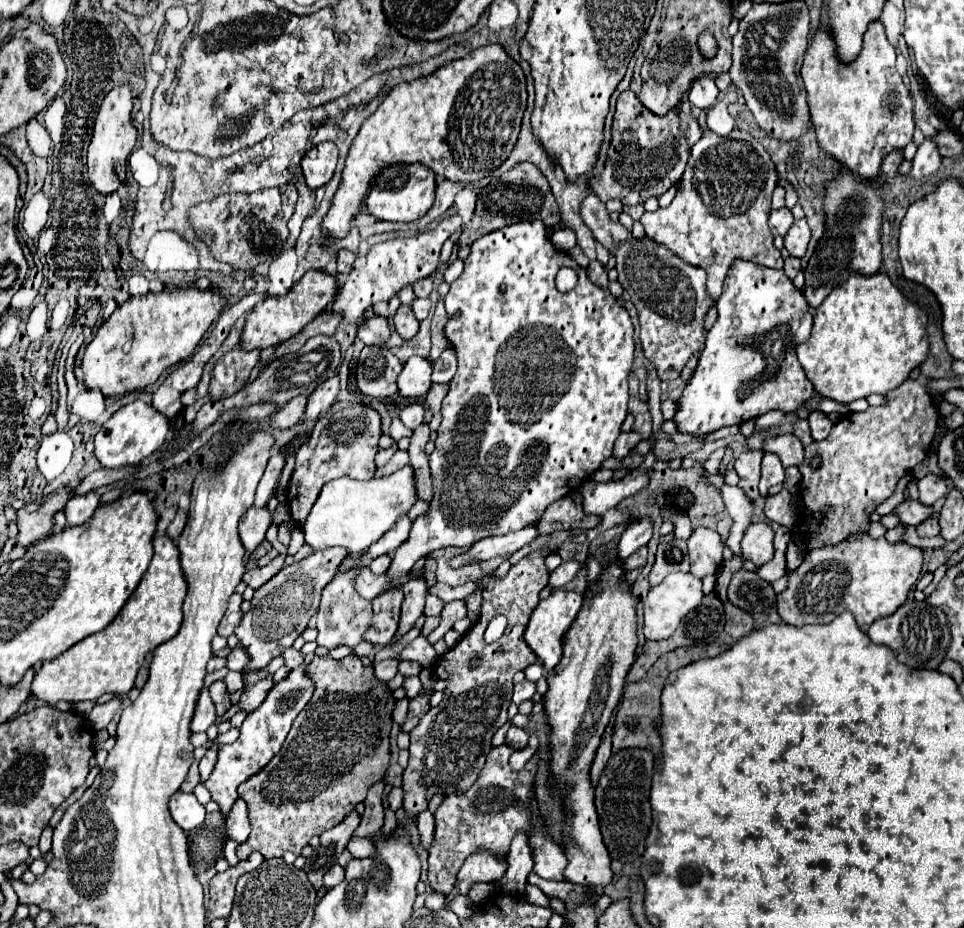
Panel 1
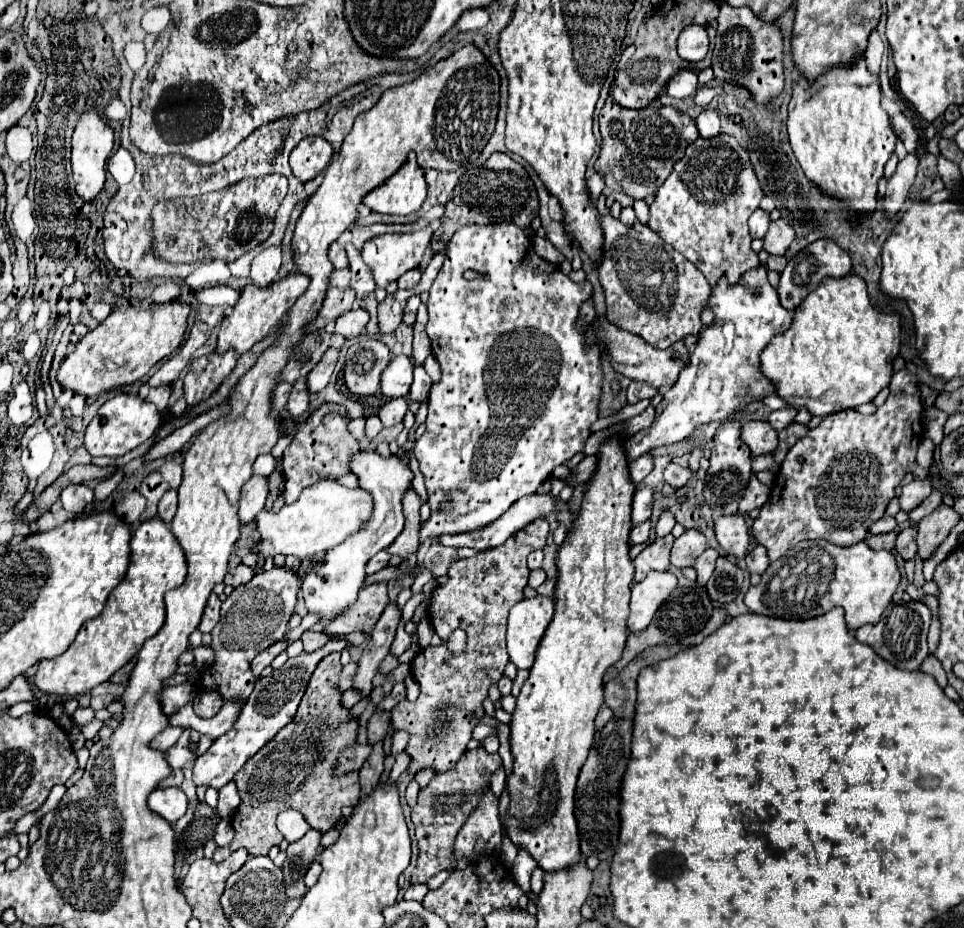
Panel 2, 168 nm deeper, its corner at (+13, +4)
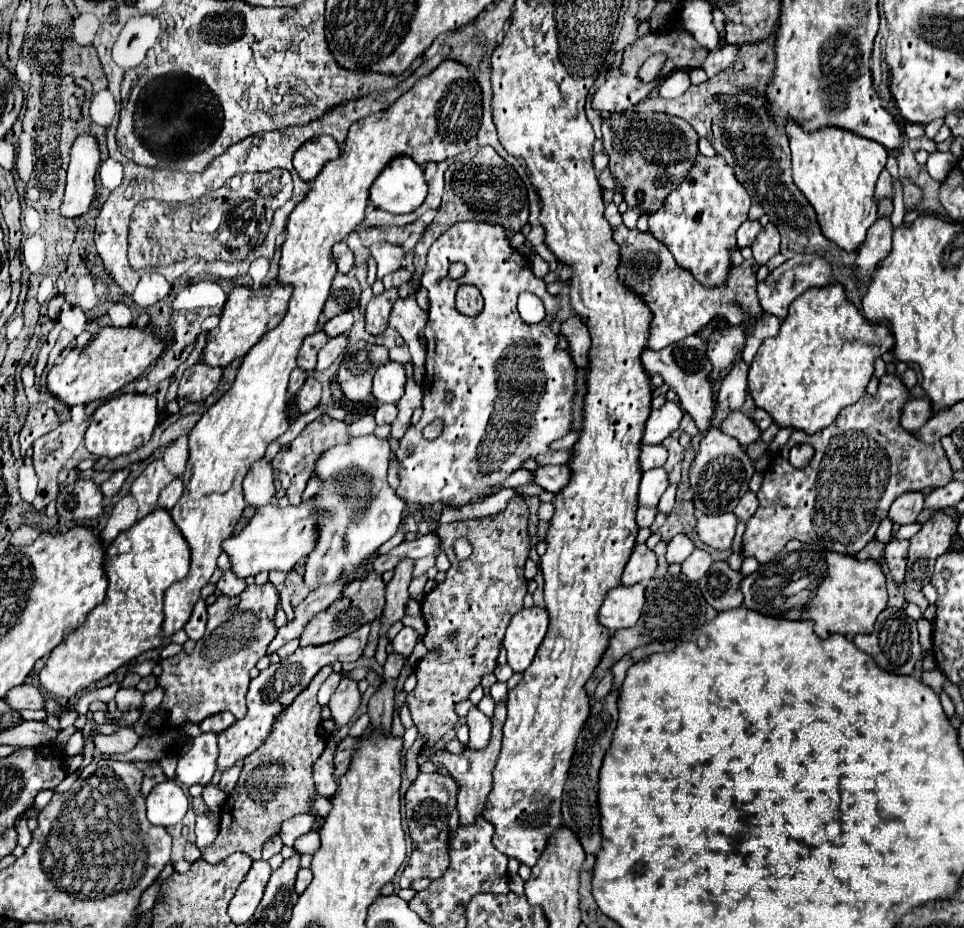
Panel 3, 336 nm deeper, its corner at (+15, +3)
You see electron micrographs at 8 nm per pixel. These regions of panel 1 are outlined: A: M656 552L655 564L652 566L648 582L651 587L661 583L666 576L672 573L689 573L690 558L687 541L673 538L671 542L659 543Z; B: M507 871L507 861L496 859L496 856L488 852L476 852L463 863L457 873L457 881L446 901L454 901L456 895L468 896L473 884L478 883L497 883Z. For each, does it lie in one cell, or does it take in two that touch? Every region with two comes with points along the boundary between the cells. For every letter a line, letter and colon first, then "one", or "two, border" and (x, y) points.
A: one
B: one

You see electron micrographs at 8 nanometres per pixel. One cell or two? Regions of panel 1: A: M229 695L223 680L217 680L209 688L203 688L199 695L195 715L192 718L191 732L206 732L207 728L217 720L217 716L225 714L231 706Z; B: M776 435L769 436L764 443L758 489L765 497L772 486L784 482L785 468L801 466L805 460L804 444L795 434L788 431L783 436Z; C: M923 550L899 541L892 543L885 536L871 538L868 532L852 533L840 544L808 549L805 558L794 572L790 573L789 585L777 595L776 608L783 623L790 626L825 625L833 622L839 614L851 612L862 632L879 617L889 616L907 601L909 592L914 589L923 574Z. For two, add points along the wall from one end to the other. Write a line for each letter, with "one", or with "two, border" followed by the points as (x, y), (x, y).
A: two, border (208, 688), (213, 702), (218, 715)
B: two, border (764, 452), (772, 451), (785, 467)
C: one

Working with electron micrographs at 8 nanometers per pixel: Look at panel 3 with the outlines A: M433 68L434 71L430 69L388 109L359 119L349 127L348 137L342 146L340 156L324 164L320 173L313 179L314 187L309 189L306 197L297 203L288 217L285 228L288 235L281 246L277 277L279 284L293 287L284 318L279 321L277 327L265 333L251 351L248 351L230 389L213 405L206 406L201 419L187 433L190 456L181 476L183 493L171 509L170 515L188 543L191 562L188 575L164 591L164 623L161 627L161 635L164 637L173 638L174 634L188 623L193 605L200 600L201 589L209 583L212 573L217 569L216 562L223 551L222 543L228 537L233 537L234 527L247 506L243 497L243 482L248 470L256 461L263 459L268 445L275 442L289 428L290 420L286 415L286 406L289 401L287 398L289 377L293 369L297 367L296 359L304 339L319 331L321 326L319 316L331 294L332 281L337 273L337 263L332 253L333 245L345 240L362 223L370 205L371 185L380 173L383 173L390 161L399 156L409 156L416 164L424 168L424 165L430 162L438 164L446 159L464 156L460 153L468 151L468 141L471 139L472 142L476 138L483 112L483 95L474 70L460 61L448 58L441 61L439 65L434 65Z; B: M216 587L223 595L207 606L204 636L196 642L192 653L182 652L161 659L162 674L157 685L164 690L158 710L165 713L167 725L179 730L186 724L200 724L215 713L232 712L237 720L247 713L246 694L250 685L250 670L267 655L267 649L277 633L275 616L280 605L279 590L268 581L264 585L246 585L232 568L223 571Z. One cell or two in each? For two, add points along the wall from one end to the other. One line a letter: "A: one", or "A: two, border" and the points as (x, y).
A: one
B: two, border (246, 585), (238, 595), (223, 595)

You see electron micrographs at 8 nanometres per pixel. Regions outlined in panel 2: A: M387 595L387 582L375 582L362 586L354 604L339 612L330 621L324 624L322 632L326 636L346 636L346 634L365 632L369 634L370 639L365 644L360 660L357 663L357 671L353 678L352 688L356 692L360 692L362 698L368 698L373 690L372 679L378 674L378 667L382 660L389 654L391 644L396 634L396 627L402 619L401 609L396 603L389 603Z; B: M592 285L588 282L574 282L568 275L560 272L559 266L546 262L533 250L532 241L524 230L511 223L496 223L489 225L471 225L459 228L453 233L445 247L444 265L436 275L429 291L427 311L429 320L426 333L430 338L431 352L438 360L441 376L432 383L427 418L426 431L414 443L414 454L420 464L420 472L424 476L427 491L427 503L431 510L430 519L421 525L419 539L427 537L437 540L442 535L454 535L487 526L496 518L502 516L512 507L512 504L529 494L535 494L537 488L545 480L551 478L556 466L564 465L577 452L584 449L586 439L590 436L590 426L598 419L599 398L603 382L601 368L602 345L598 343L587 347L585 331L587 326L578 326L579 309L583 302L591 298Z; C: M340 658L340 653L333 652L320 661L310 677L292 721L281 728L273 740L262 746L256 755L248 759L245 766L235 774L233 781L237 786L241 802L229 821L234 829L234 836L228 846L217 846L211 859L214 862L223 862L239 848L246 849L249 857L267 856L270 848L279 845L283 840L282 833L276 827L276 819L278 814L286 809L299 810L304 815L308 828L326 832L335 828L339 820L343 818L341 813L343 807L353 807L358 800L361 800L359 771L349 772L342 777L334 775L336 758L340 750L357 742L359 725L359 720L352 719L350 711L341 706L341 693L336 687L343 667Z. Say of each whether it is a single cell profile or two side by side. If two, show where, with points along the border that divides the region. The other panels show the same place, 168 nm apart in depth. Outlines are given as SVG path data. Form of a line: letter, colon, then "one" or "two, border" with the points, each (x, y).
A: two, border (389, 603), (377, 619), (370, 634)
B: one
C: one

